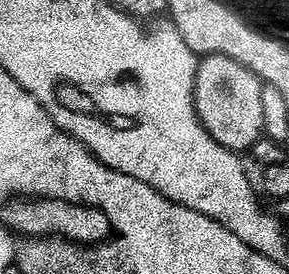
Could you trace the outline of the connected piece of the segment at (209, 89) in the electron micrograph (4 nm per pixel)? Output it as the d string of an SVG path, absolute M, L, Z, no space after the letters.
M205 55L200 58L195 82L195 111L203 128L218 141L236 153L250 152L264 138L265 108L261 105L261 93L265 84L245 65L224 55Z

